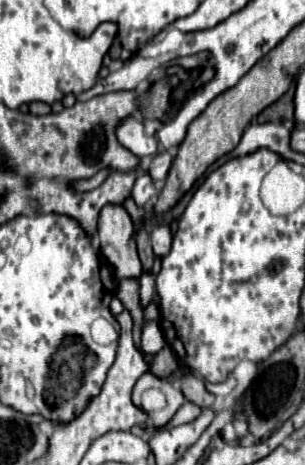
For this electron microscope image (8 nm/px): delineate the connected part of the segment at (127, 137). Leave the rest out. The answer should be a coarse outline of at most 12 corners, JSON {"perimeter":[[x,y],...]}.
{"perimeter":[[125,119],[117,139],[137,157],[155,155],[159,143],[141,121]]}

